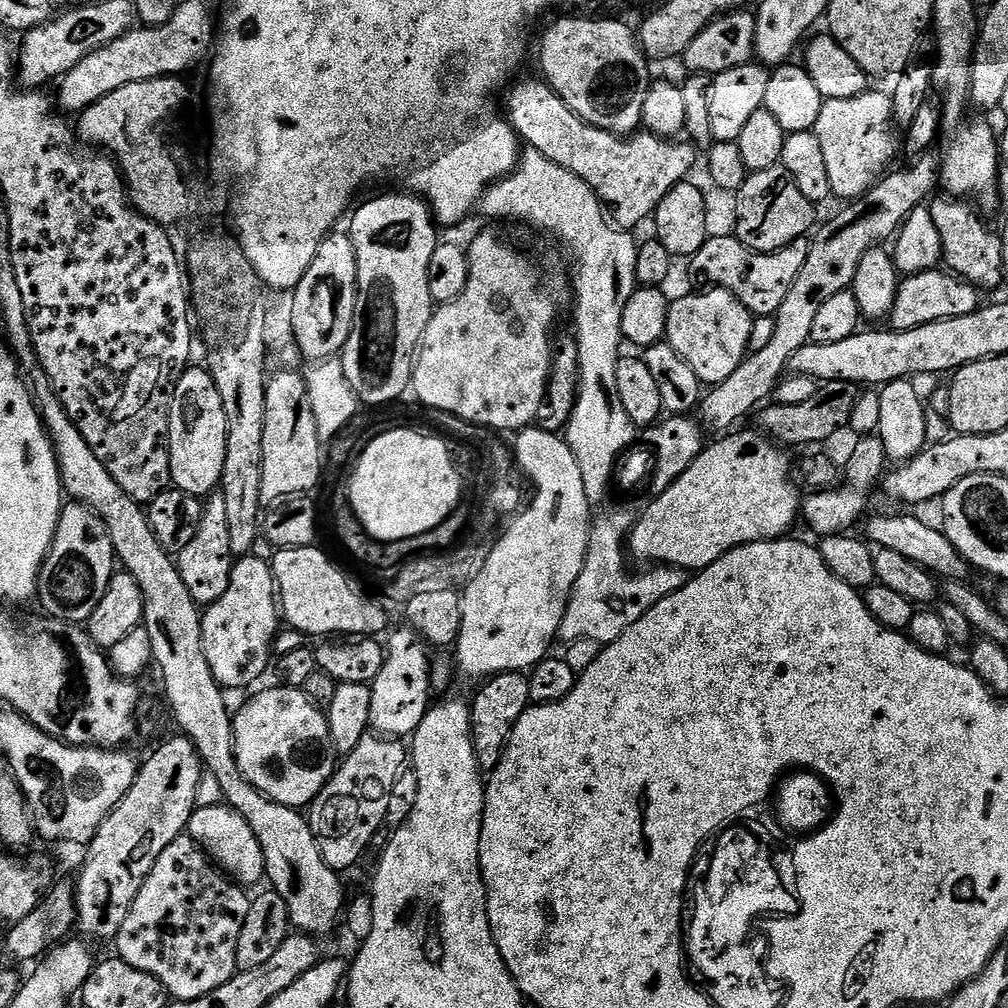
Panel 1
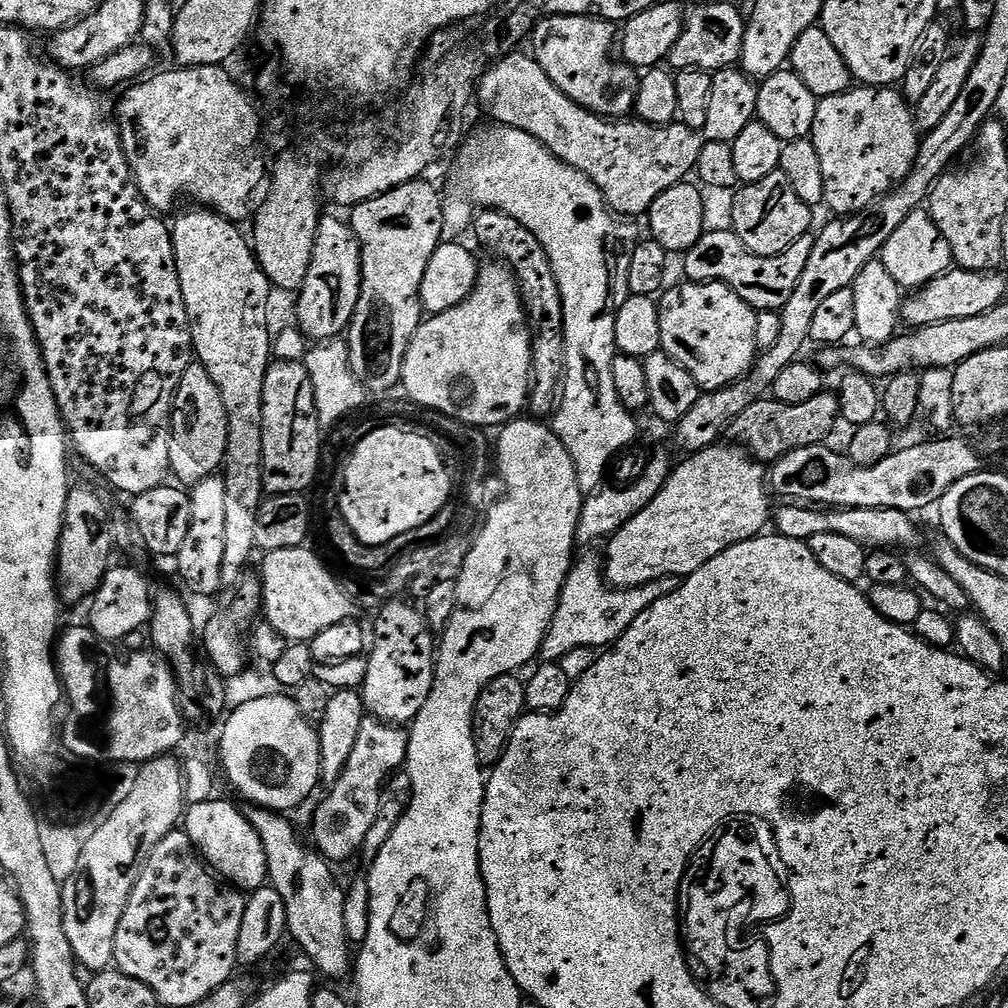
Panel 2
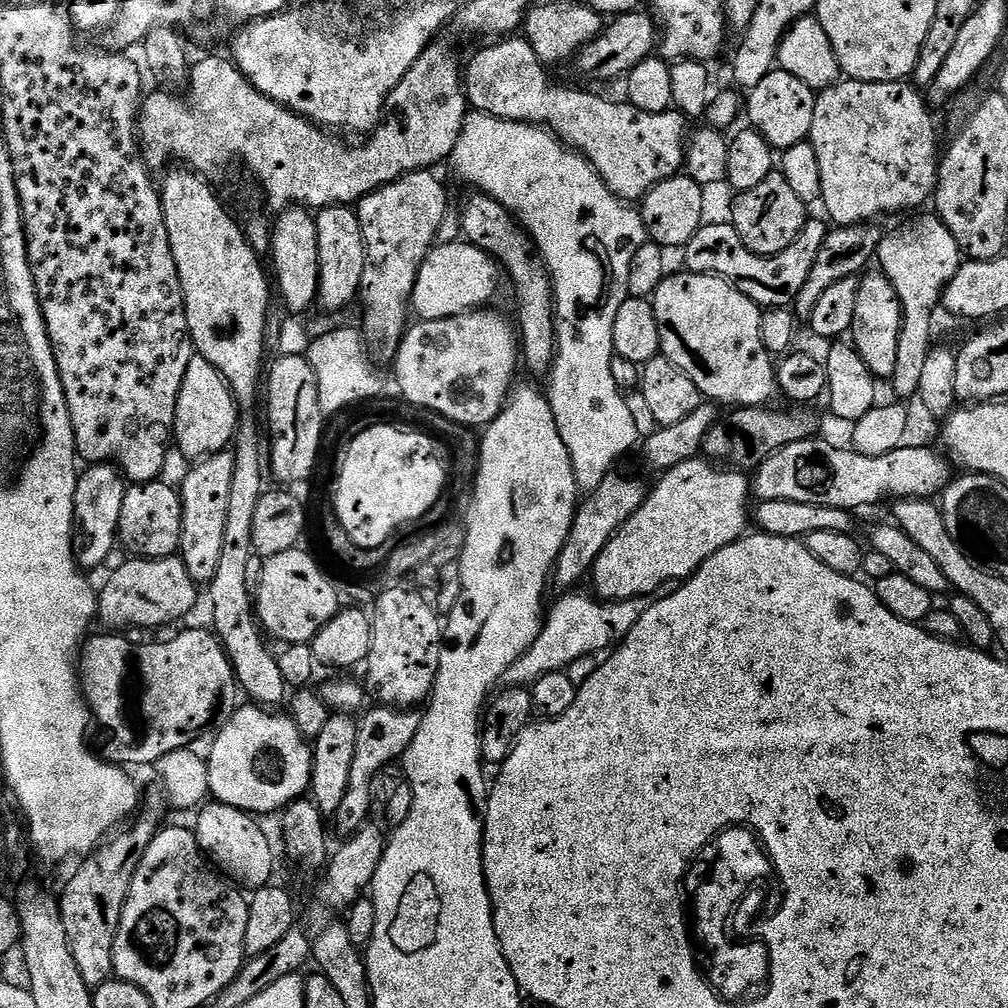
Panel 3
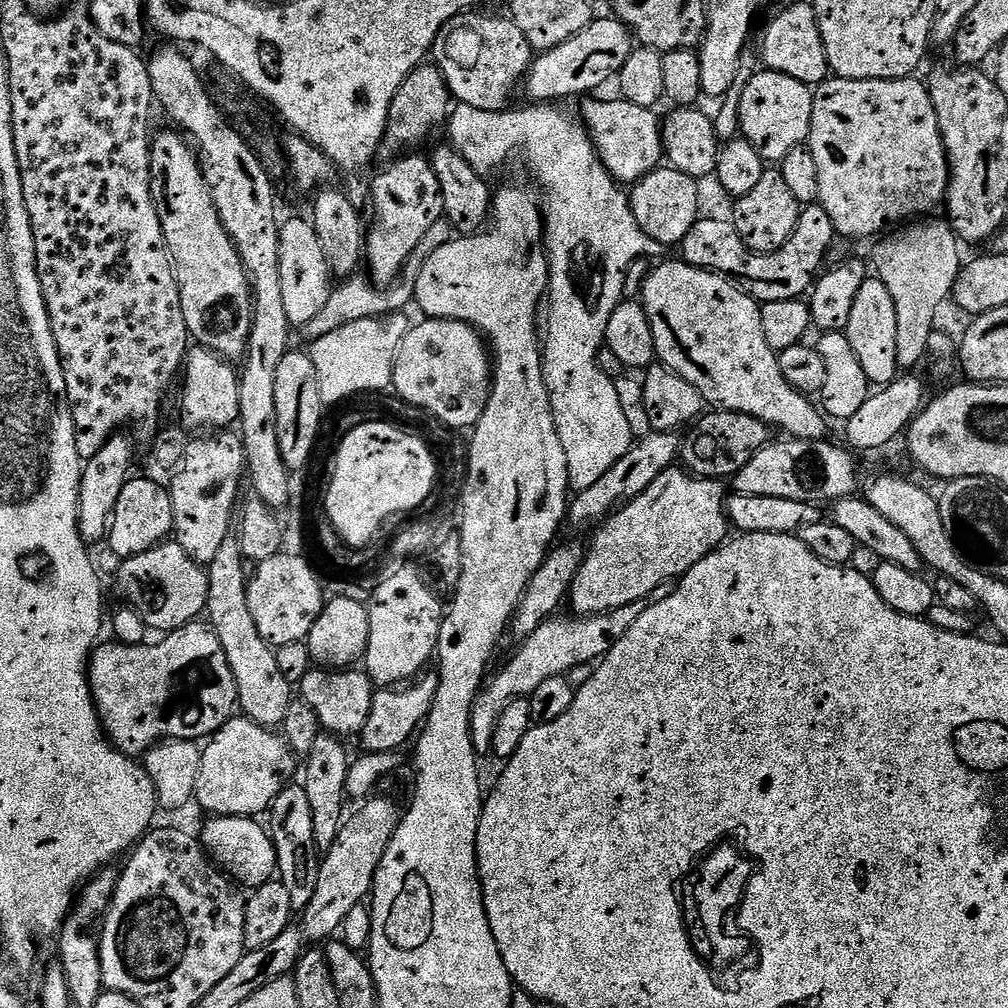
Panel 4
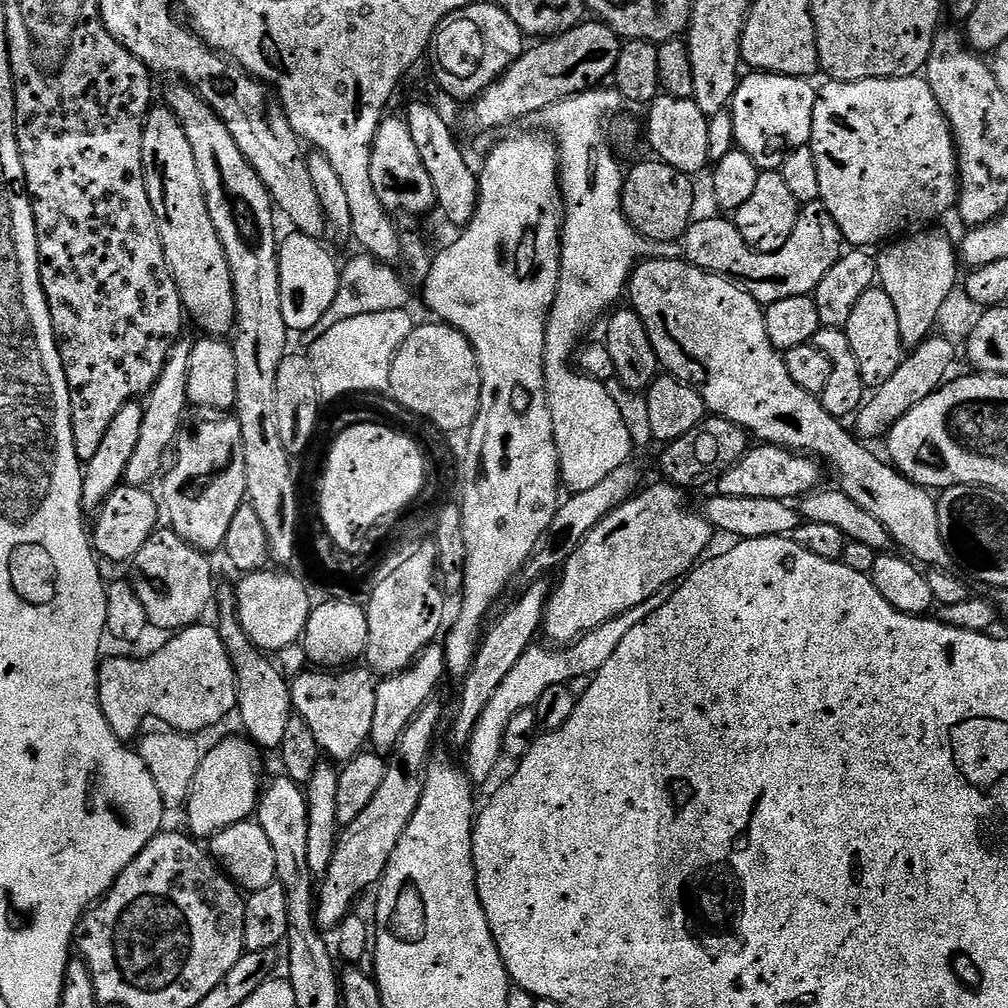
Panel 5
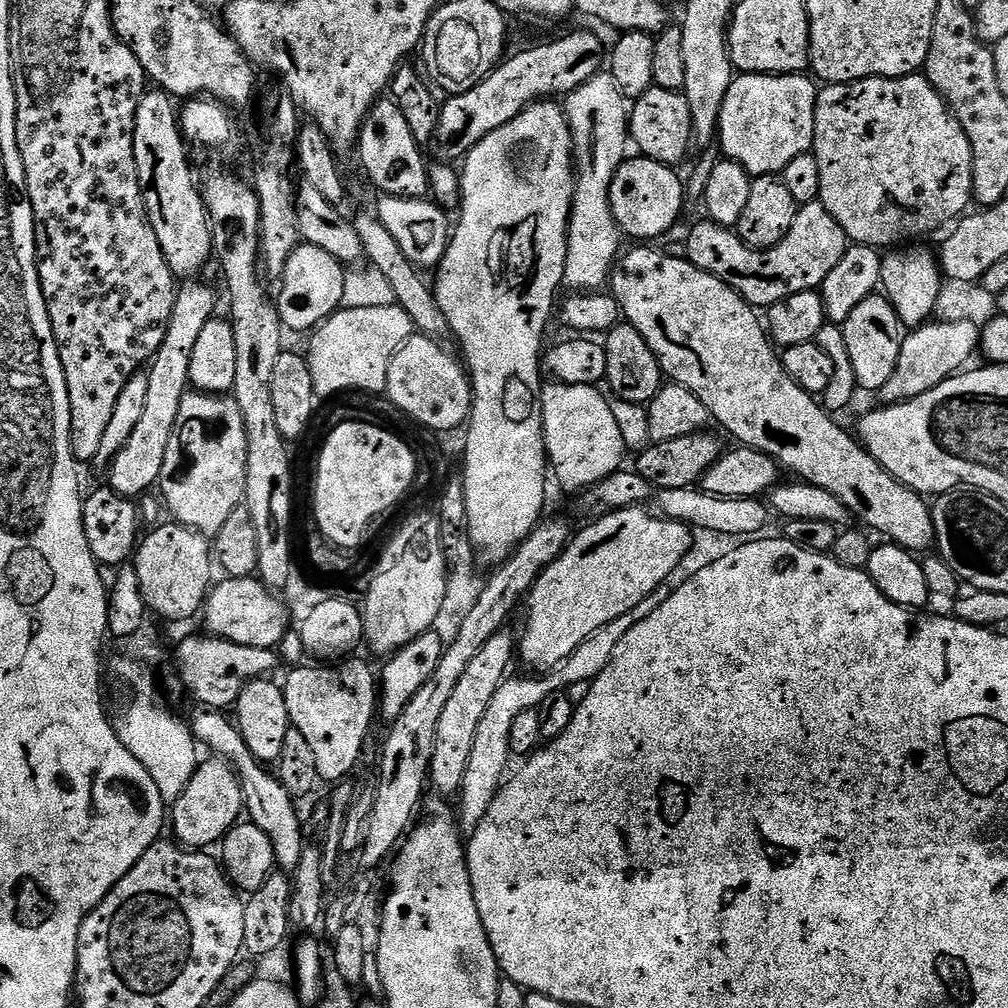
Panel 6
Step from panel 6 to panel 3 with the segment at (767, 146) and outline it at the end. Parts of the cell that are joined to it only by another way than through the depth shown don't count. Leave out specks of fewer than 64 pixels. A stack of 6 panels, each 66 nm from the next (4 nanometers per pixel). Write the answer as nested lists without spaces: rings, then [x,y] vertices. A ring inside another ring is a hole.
[[[773,70],[762,78],[758,86],[754,86],[746,96],[747,123],[766,138],[766,142],[774,150],[783,150],[803,144],[811,137],[814,122],[814,106],[817,93],[812,91],[806,82],[798,82],[794,74],[783,70]]]

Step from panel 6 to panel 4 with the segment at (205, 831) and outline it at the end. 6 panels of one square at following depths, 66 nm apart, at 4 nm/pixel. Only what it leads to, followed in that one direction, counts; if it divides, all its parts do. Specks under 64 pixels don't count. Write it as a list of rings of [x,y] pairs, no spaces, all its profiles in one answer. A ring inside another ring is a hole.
[[[233,718],[203,745],[194,800],[208,814],[256,818],[259,812],[267,813],[271,809],[274,798],[278,798],[280,791],[293,779],[295,768],[297,771],[297,757],[283,735],[253,720]]]

